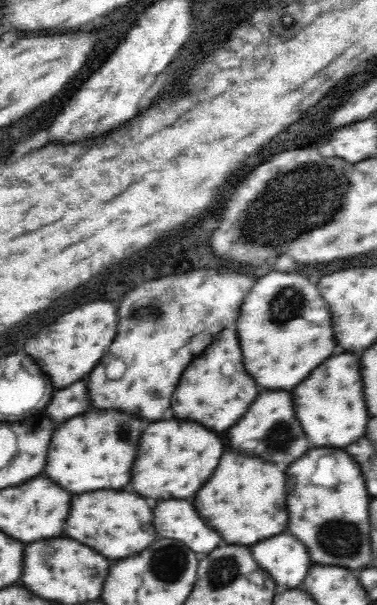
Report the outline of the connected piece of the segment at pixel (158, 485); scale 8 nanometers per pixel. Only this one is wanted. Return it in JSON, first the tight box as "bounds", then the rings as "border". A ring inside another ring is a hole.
{"bounds":[132,422,224,500],"border":[[[154,422],[142,436],[136,448],[136,464],[132,464],[132,490],[150,500],[182,500],[194,496],[216,470],[218,458],[224,454],[224,442],[216,432],[190,422]]]}

